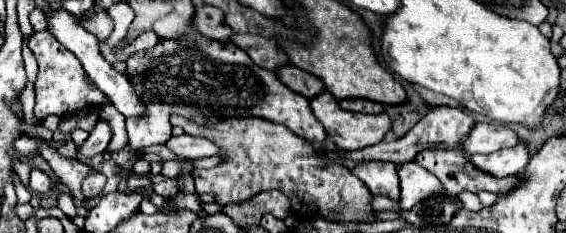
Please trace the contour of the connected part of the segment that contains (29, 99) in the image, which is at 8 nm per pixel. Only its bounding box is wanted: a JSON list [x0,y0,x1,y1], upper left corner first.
[21,83,39,127]

